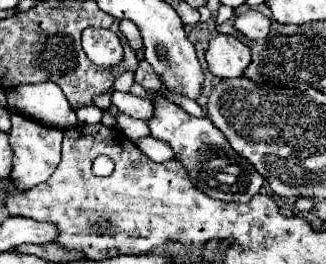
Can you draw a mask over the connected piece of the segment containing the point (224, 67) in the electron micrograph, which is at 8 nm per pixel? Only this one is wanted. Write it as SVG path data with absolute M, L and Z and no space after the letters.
M217 34L205 52L209 70L219 78L239 78L251 62L251 48L231 34Z

